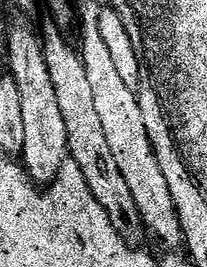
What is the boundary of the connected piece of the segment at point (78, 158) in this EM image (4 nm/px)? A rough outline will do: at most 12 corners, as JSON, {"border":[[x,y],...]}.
{"border":[[45,18],[46,69],[71,162],[129,245],[146,228],[102,126],[86,65]]}

